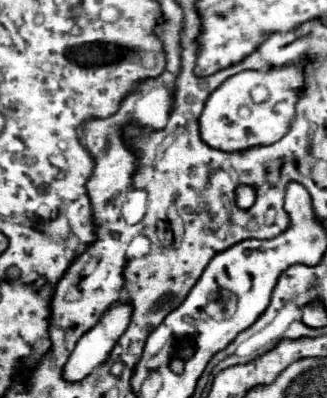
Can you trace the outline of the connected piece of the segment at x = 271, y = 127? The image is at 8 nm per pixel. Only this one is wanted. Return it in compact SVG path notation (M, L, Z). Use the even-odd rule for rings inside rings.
M308 56L298 58L296 62L288 66L280 66L276 70L244 70L242 74L230 76L218 90L212 92L212 96L206 100L204 112L200 116L200 134L202 140L218 150L244 150L256 144L272 144L280 140L296 114L296 98L300 98L300 92L304 92L304 66L308 64ZM256 86L264 86L268 90L266 100L256 102L252 98L252 90Z

